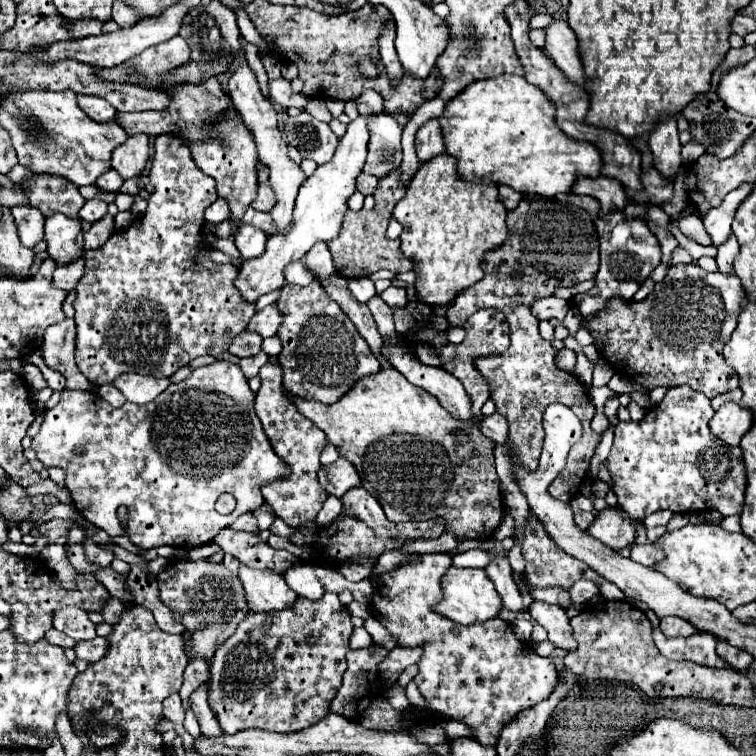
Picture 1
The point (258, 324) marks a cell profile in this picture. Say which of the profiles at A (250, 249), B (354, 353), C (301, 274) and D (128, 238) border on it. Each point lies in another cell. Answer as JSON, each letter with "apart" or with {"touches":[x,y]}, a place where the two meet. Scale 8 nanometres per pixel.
{"A":"apart","B":{"touches":[282,317]},"C":"apart","D":{"touches":[249,319]}}

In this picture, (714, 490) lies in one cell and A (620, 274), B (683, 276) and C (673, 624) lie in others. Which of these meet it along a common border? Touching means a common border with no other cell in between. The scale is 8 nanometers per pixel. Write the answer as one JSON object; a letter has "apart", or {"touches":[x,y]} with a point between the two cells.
{"A":"apart","B":{"touches":[692,389]},"C":"apart"}

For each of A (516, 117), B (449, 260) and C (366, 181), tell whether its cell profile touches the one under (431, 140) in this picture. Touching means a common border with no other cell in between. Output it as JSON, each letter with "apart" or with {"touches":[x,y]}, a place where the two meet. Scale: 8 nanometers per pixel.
{"A":{"touches":[441,134]},"B":{"touches":[433,158]},"C":"apart"}

